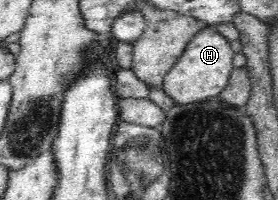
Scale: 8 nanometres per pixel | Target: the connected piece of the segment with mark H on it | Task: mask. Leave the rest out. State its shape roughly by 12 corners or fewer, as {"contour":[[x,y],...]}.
{"contour":[[209,25],[165,74],[177,105],[212,100],[233,73],[230,41]]}

